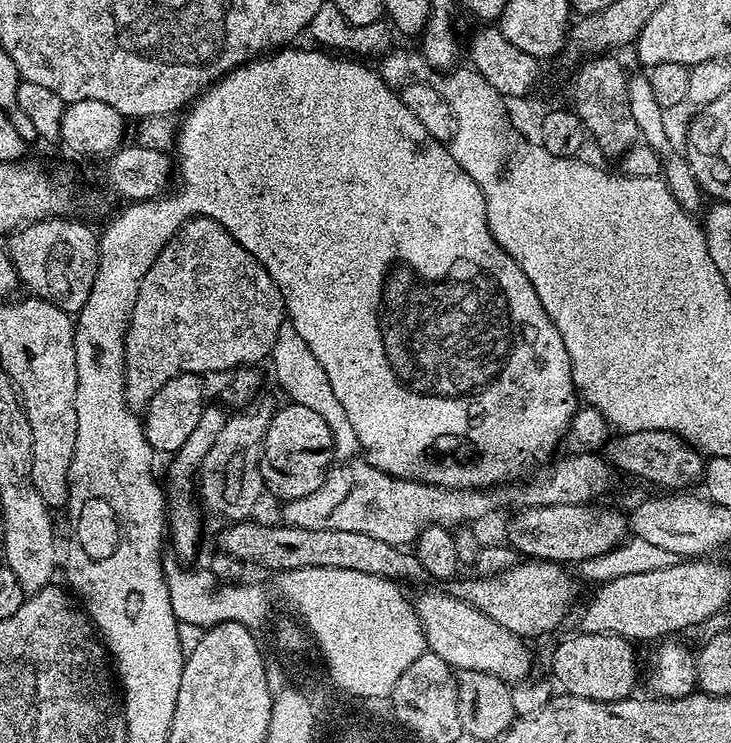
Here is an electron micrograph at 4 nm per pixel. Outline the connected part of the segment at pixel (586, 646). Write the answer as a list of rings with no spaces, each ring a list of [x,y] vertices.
[[[578,632],[575,635],[560,643],[552,656],[552,670],[557,680],[555,683],[558,686],[560,684],[563,687],[561,689],[569,696],[594,701],[629,699],[638,678],[635,645],[624,636],[609,632]]]

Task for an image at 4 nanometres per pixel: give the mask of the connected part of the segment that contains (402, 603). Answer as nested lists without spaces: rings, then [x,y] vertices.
[[[319,568],[316,572],[298,571],[295,575],[288,575],[286,584],[306,628],[316,631],[316,636],[323,642],[324,653],[330,657],[335,674],[334,680],[340,681],[340,686],[344,688],[351,686],[353,690],[370,693],[387,684],[396,684],[406,666],[410,666],[410,662],[426,650],[424,628],[413,601],[400,593],[399,583],[356,570]]]

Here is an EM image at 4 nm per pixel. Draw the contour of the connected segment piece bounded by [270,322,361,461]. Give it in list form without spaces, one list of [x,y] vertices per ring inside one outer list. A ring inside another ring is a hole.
[[[285,322],[278,330],[278,338],[274,338],[271,364],[277,382],[284,387],[288,394],[287,399],[291,403],[306,406],[322,414],[322,418],[326,418],[326,426],[330,426],[330,434],[334,434],[335,455],[341,461],[353,459],[361,451],[358,438],[354,434],[354,425],[350,422],[350,417],[346,415],[342,402],[338,402],[337,396],[334,395],[334,389],[330,386],[330,378],[326,378],[326,370],[322,370],[322,365],[318,363],[318,358],[314,358],[310,346],[306,346],[298,330],[294,330],[294,326],[290,323]]]

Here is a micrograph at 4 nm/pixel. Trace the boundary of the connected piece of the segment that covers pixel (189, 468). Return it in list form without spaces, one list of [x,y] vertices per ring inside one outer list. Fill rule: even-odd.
[[[206,406],[202,410],[202,418],[198,418],[198,427],[186,438],[185,444],[171,457],[168,464],[168,484],[166,480],[166,528],[170,533],[170,548],[175,559],[181,562],[192,562],[196,551],[200,548],[200,512],[198,507],[198,484],[194,477],[199,473],[206,454],[210,454],[210,446],[214,446],[214,438],[222,434],[222,426],[226,412],[220,408]]]

